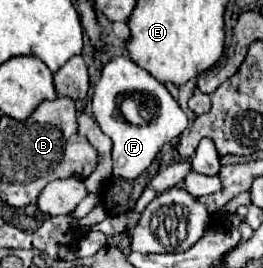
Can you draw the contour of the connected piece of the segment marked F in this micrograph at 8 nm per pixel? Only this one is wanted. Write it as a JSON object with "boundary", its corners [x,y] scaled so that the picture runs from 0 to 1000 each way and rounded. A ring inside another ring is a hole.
{"boundary":[[[475,205],[422,220],[392,250],[384,295],[361,317],[346,377],[354,377],[354,437],[369,444],[384,489],[407,496],[430,526],[430,653],[452,653],[475,668],[513,668],[529,646],[544,646],[574,616],[589,578],[612,563],[612,549],[627,534],[643,534],[650,519],[681,511],[711,474],[711,429],[681,399],[673,369],[635,340],[635,325],[620,310],[605,310],[567,265],[551,265],[544,250],[529,250]],[[498,347],[551,347],[597,377],[589,407],[574,414],[574,444],[544,474],[483,459],[445,422],[460,369]]]}

